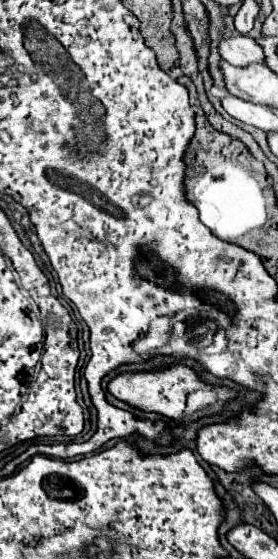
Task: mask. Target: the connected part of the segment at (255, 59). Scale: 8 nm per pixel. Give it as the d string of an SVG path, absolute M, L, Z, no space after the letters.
M247 35L237 37L223 37L219 41L219 55L221 59L229 61L231 65L249 65L249 63L261 63L261 47L255 39Z

